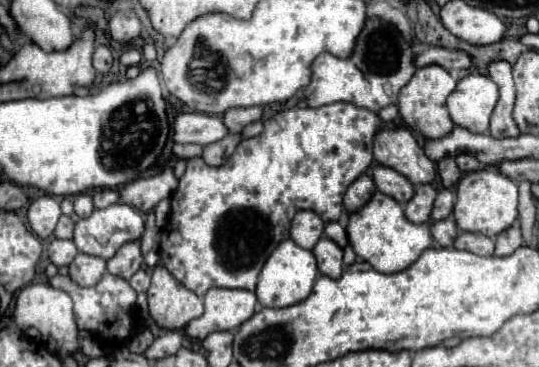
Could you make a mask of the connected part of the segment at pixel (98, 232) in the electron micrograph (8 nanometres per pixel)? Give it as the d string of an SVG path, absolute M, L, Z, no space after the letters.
M113 204L103 210L93 210L93 214L89 218L79 220L75 224L73 242L83 254L91 254L91 256L109 260L125 242L141 240L143 232L145 232L145 220L141 218L141 214L135 208L131 208L127 204Z

